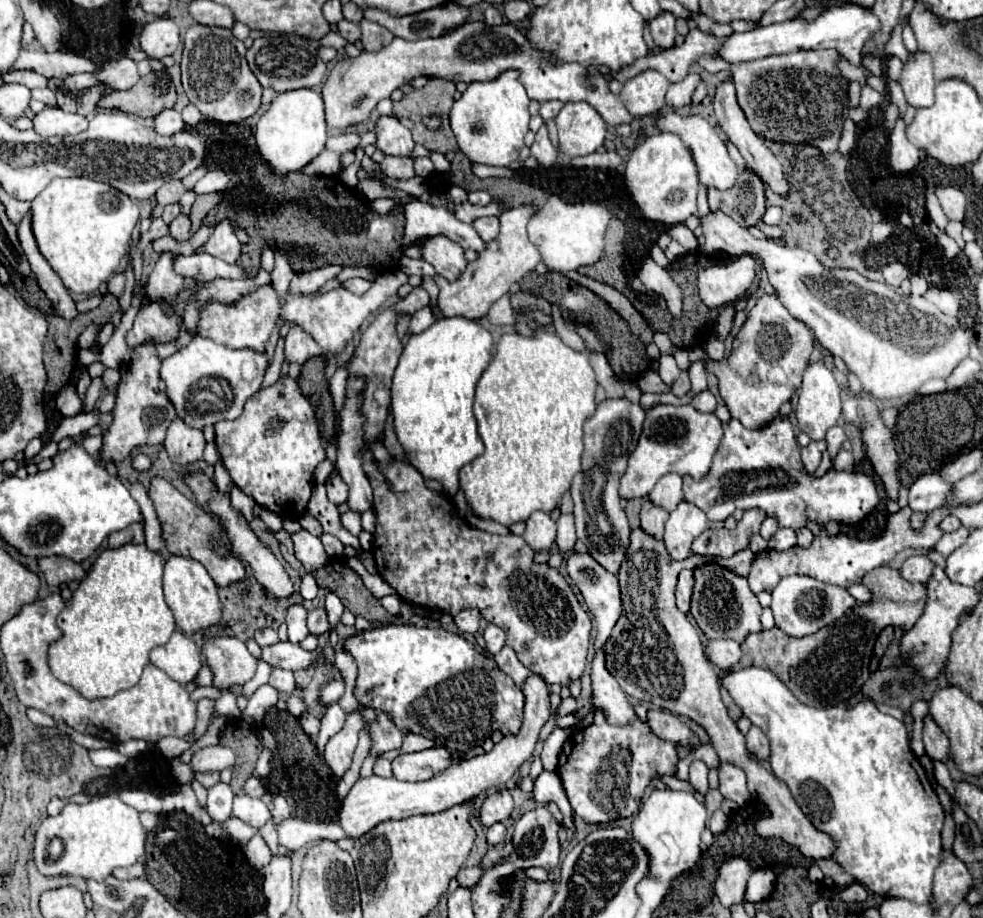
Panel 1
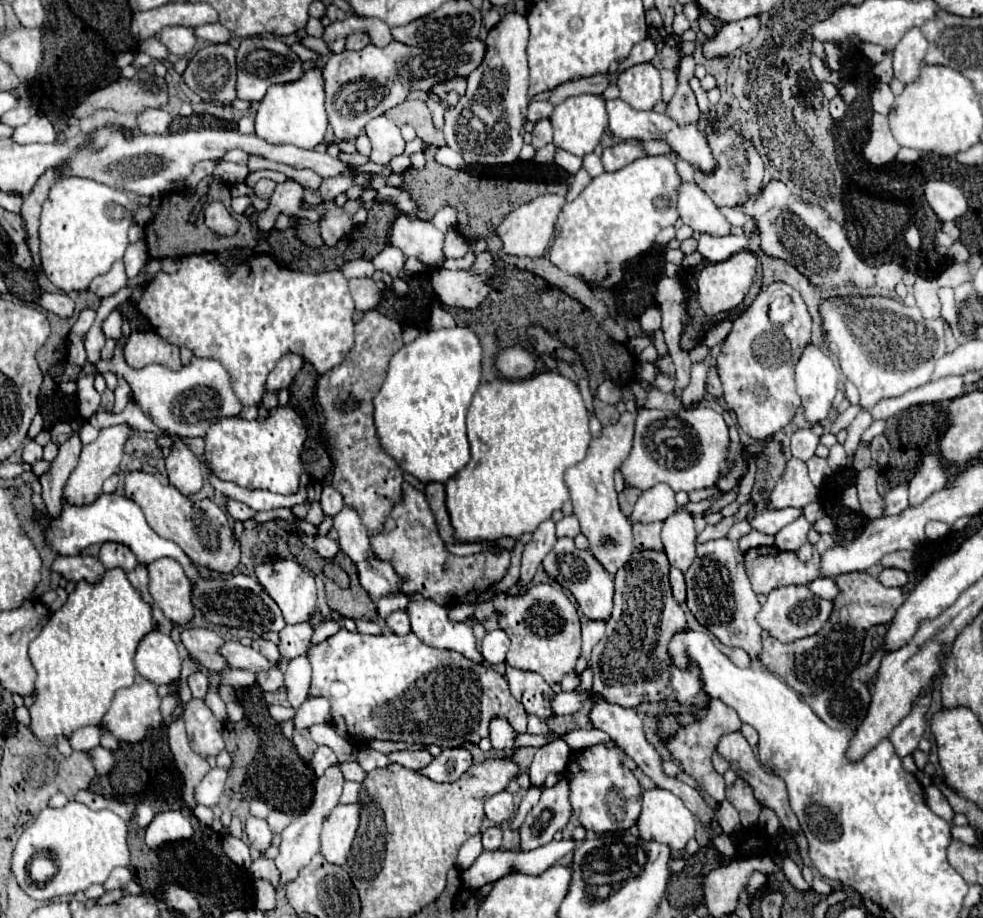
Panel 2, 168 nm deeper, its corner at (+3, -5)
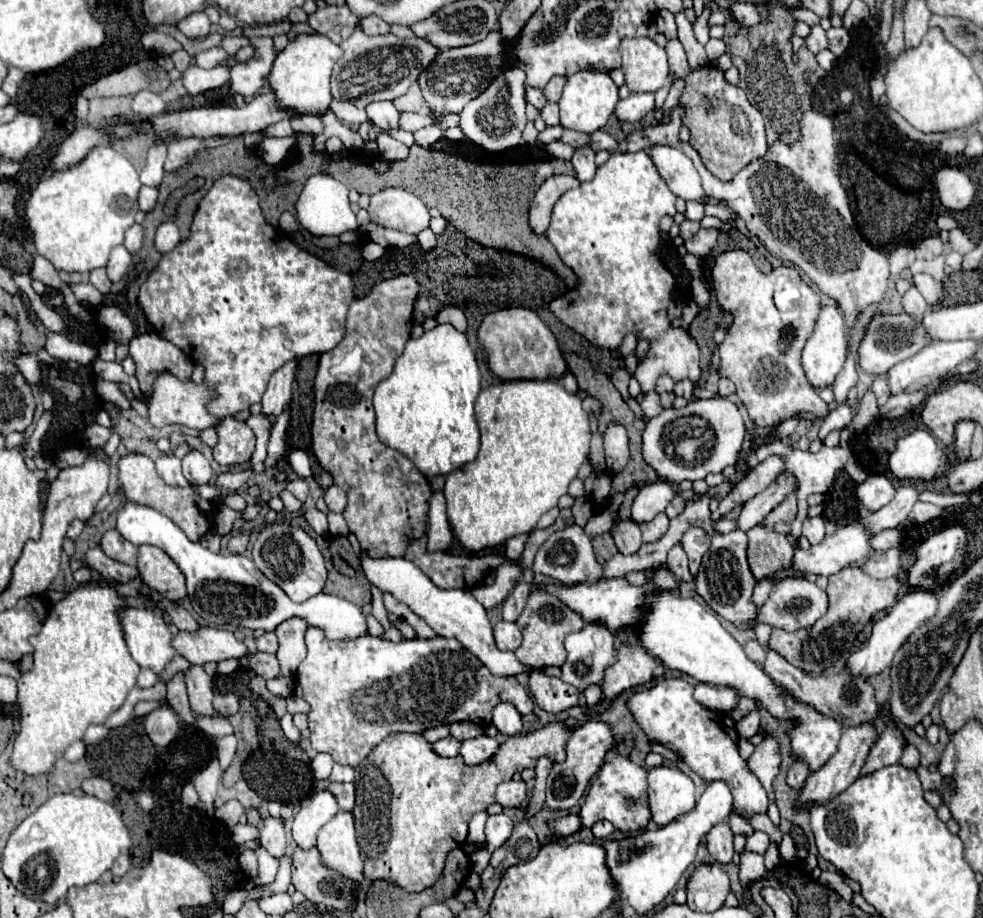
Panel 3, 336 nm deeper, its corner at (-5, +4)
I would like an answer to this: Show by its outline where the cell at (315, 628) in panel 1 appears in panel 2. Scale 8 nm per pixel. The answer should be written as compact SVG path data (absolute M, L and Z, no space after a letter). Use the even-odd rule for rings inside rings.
M302 622L302 624L286 624L278 636L278 650L280 650L280 656L284 660L292 660L296 656L302 656L308 646L310 646L310 638L312 638L312 626L308 626L308 622Z

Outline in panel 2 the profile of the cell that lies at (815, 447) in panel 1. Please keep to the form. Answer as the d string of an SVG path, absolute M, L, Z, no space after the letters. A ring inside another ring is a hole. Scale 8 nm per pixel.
M790 458L782 478L772 488L766 508L780 510L788 506L804 508L810 502L818 502L818 488L812 484L808 476L808 468L802 460Z

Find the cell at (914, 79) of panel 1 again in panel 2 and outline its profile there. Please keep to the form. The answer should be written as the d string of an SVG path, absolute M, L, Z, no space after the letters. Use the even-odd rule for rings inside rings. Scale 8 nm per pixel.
M920 28L908 30L902 40L896 44L892 52L892 62L894 62L894 76L902 82L914 82L916 74L920 74L920 66L924 64L924 54L926 54L928 42Z

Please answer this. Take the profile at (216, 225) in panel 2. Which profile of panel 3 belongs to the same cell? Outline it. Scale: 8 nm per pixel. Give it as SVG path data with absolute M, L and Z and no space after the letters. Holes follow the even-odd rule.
M230 175L212 185L194 215L188 241L162 255L138 295L138 303L156 333L180 347L192 361L204 363L204 377L218 391L218 399L210 401L208 409L218 419L258 403L270 375L286 361L332 351L344 339L344 321L352 301L352 275L298 249L280 229L268 225L250 183Z

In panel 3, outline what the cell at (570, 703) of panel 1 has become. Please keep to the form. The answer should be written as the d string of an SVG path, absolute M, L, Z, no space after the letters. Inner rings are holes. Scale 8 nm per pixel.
M570 525L570 527L562 529L562 531L554 531L546 539L546 543L540 547L540 551L536 553L532 569L536 573L558 579L558 581L562 581L566 585L576 585L576 581L596 581L596 577L604 577L604 569L596 561L596 555L592 551L592 541L584 533L584 529L578 527L578 525Z

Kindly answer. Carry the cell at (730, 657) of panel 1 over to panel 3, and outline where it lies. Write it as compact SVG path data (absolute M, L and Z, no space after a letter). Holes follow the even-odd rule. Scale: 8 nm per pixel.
M748 641L748 643L744 645L744 651L746 651L746 655L748 655L752 661L756 661L758 665L764 663L764 649L760 647L758 641Z

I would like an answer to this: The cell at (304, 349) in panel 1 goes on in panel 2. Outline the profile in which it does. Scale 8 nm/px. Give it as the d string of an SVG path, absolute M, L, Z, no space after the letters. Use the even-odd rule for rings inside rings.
M288 354L284 356L278 366L270 372L268 380L266 380L266 390L268 392L278 392L282 388L288 388L290 382L294 380L296 372L302 368L304 360L298 356L298 354Z

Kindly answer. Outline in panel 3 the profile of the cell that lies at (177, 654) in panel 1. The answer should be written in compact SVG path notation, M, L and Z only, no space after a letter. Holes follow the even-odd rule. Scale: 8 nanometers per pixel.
M128 607L122 611L122 625L130 655L140 667L160 675L168 663L178 657L176 649L172 649L174 635L156 611Z

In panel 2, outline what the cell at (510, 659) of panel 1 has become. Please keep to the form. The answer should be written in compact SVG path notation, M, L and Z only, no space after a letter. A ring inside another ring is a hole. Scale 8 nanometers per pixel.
M506 668L506 676L510 682L510 692L512 696L524 704L528 714L538 716L540 720L552 718L552 700L554 700L554 690L540 678L538 674L516 670L516 668Z

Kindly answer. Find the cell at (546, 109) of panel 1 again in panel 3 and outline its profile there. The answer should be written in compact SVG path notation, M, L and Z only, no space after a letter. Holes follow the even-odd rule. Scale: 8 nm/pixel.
M526 87L526 101L530 105L534 105L536 109L542 109L548 103L546 97L544 97L544 93L540 89L532 89L532 87Z

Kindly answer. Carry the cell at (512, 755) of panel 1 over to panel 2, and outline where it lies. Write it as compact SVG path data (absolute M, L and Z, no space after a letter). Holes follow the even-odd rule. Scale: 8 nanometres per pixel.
M338 804L336 810L328 816L328 820L322 826L320 832L320 852L322 856L336 866L344 866L350 844L356 836L358 828L358 816L360 816L360 806L358 804Z

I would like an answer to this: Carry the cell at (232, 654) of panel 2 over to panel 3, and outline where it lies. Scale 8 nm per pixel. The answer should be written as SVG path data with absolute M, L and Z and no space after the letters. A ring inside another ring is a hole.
M202 627L194 633L180 631L174 637L174 649L194 665L204 665L208 661L242 659L250 653L248 647L238 641L232 631L216 627Z

